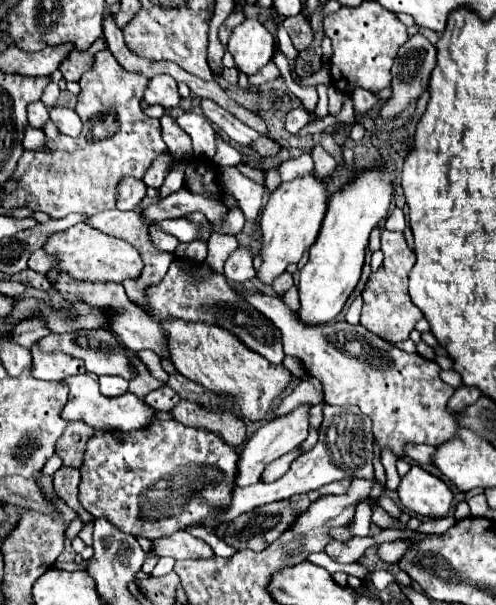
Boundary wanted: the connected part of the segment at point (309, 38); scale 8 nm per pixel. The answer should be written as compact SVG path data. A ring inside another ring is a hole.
M293 16L293 18L285 18L283 28L289 32L293 46L303 52L311 42L313 42L313 30L309 26L309 20L305 16Z

